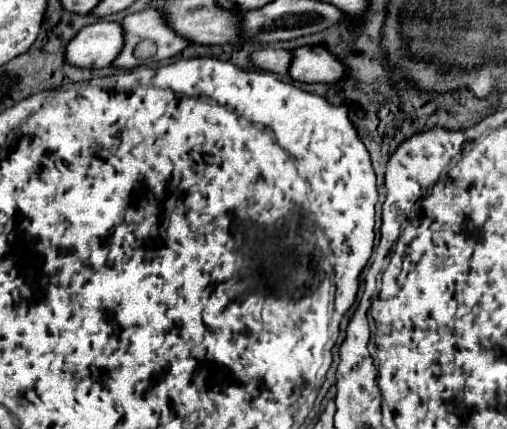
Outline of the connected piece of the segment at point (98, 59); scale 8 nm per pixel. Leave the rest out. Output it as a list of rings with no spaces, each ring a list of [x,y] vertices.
[[[98,21],[82,27],[66,45],[64,63],[82,69],[110,67],[110,63],[122,51],[122,27],[120,23]]]

